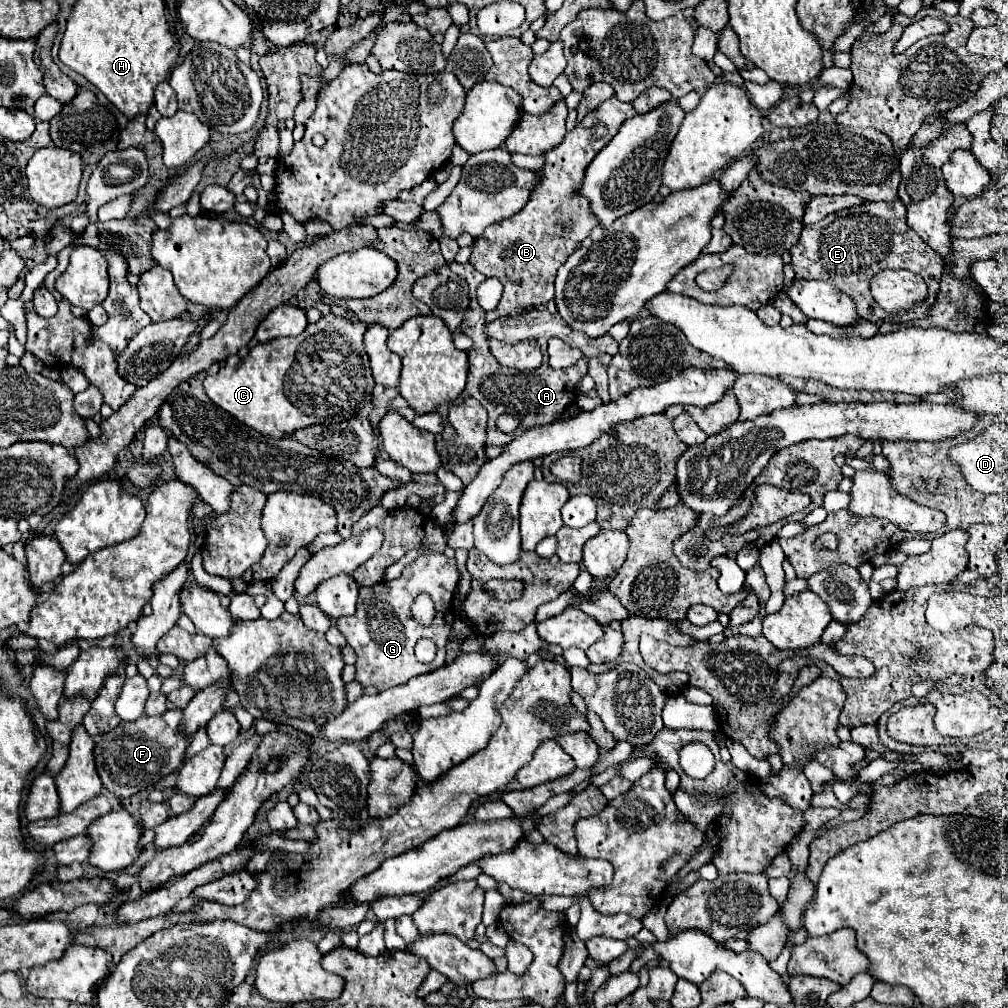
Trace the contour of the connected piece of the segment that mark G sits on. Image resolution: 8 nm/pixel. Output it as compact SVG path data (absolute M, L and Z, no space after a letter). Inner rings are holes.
M429 552L429 554L421 554L411 564L407 564L399 578L377 584L375 588L359 590L357 612L353 616L343 616L337 620L337 628L343 632L349 646L357 654L357 664L355 664L357 682L361 682L363 686L371 684L377 690L389 690L393 686L405 684L411 676L427 674L427 672L433 672L435 666L443 666L445 646L441 644L441 636L449 636L451 632L451 620L453 620L451 596L453 596L457 578L459 578L459 572L453 558L447 558L445 554ZM421 592L433 594L433 602L437 608L435 622L433 626L427 626L427 628L419 626L409 612L409 606ZM423 636L431 638L437 646L437 658L431 664L421 664L413 656L413 646Z

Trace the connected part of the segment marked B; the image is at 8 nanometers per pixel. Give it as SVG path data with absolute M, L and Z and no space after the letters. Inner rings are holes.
M615 96L605 100L565 136L559 148L553 148L545 154L547 164L543 170L539 170L541 180L531 192L531 200L525 204L525 208L515 216L493 224L475 240L469 262L475 270L483 272L485 276L497 276L503 284L501 300L495 310L486 312L486 323L499 316L519 312L521 308L547 304L553 300L557 268L565 264L579 242L590 236L593 228L599 224L587 200L583 200L575 190L583 182L585 168L591 164L591 160L619 132L621 124L633 116L637 116L637 112L631 102L621 102ZM563 220L571 224L571 232L563 232Z

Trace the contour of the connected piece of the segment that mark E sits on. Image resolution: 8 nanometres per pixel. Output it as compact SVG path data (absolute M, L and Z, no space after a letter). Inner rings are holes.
M901 200L893 202L865 202L861 206L845 208L825 216L815 224L807 224L801 232L799 242L789 250L791 266L795 270L795 280L825 280L831 282L841 292L853 296L857 300L859 314L871 322L909 322L925 318L939 292L939 280L943 276L943 258L931 250L919 234L911 232L905 226L905 206ZM885 268L907 268L911 272L919 272L927 286L929 296L921 306L909 312L896 315L883 312L879 304L875 304L869 282L871 278Z

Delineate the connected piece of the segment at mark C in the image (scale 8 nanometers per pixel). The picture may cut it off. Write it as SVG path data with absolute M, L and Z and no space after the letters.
M327 314L319 322L309 324L301 336L275 338L267 340L267 344L259 342L237 366L221 366L215 376L207 376L203 380L205 394L239 422L275 438L291 436L291 432L313 424L337 424L351 420L367 402L371 402L375 386L369 356L363 346L363 334L367 328L369 324L365 322L351 322L347 318Z

